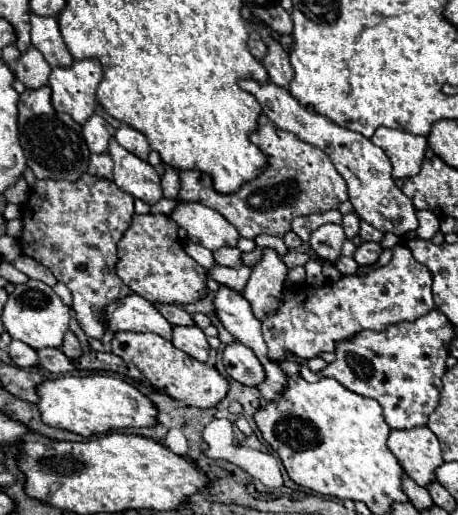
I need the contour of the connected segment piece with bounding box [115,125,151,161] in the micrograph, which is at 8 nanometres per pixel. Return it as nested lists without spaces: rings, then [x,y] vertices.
[[[121,125],[115,131],[115,139],[119,141],[119,145],[123,145],[123,149],[127,149],[129,153],[135,153],[137,157],[143,157],[143,161],[147,159],[147,155],[151,153],[151,147],[145,139],[143,133],[139,133],[137,129],[129,127],[129,125]]]

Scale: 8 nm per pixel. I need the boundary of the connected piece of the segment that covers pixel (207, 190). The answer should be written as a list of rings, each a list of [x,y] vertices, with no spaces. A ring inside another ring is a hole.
[[[265,115],[259,117],[259,129],[249,137],[267,157],[269,167],[251,183],[245,183],[237,193],[221,195],[211,187],[211,179],[199,171],[181,171],[181,191],[179,201],[199,201],[215,211],[219,211],[241,237],[255,239],[261,233],[283,237],[291,229],[295,217],[305,217],[313,213],[323,213],[337,209],[347,201],[347,185],[343,177],[333,167],[325,151],[315,145],[299,141],[293,133],[277,129]]]

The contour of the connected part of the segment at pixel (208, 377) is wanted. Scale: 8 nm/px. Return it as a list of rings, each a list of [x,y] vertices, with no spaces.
[[[121,331],[113,337],[113,353],[119,355],[123,361],[133,363],[147,379],[149,383],[163,391],[165,395],[183,401],[191,407],[215,407],[229,391],[229,383],[225,377],[219,375],[215,367],[209,367],[205,363],[199,363],[197,359],[189,357],[181,349],[177,349],[171,341],[155,335],[155,333],[133,333],[133,331]]]

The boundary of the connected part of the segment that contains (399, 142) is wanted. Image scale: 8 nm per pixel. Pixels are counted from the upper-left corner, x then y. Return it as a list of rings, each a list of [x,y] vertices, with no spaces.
[[[379,127],[371,137],[375,145],[379,145],[393,165],[393,177],[413,177],[419,173],[421,163],[425,159],[427,139],[419,135],[411,135],[401,129]]]

